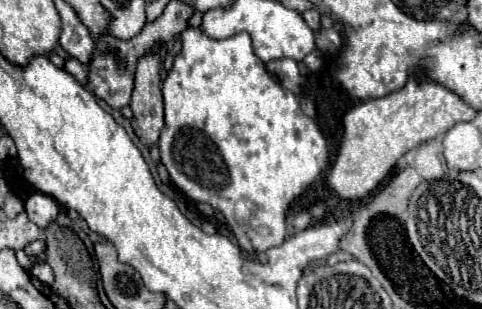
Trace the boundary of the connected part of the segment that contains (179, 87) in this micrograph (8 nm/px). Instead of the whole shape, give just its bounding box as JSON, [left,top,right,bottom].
[158,27,328,263]

